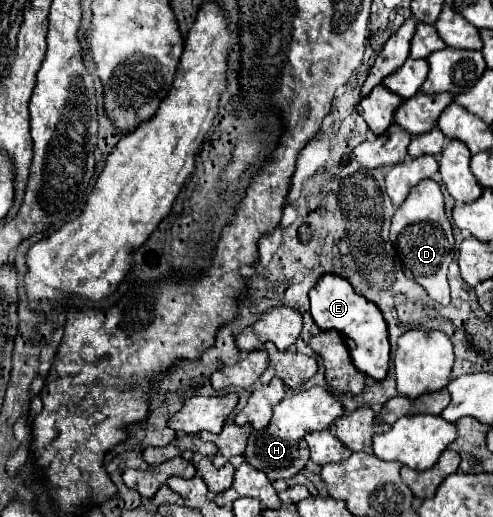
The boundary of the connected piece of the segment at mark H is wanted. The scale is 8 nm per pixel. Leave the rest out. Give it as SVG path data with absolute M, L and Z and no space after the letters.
M313 386L311 390L305 390L293 398L285 396L273 408L273 418L271 418L269 426L253 432L249 436L247 448L243 454L245 462L251 464L253 468L265 472L271 482L281 480L281 478L285 478L285 480L291 478L299 470L303 470L309 460L309 448L305 442L305 434L331 426L335 422L335 418L339 418L341 414L343 414L341 402L321 386Z

